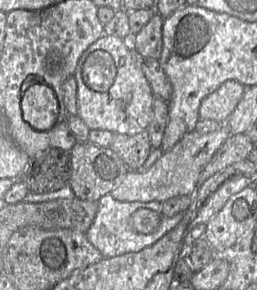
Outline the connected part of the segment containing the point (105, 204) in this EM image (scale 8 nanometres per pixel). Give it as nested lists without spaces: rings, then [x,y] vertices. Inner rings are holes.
[[[110,193],[102,196],[98,200],[98,209],[96,215],[85,232],[89,242],[102,254],[103,258],[110,258],[119,256],[129,252],[137,252],[153,245],[167,232],[172,230],[183,218],[183,213],[178,213],[171,217],[163,217],[158,228],[152,233],[138,233],[131,226],[131,215],[141,208],[154,210],[158,213],[162,211],[163,202],[150,201],[150,202],[125,202],[116,200]]]

